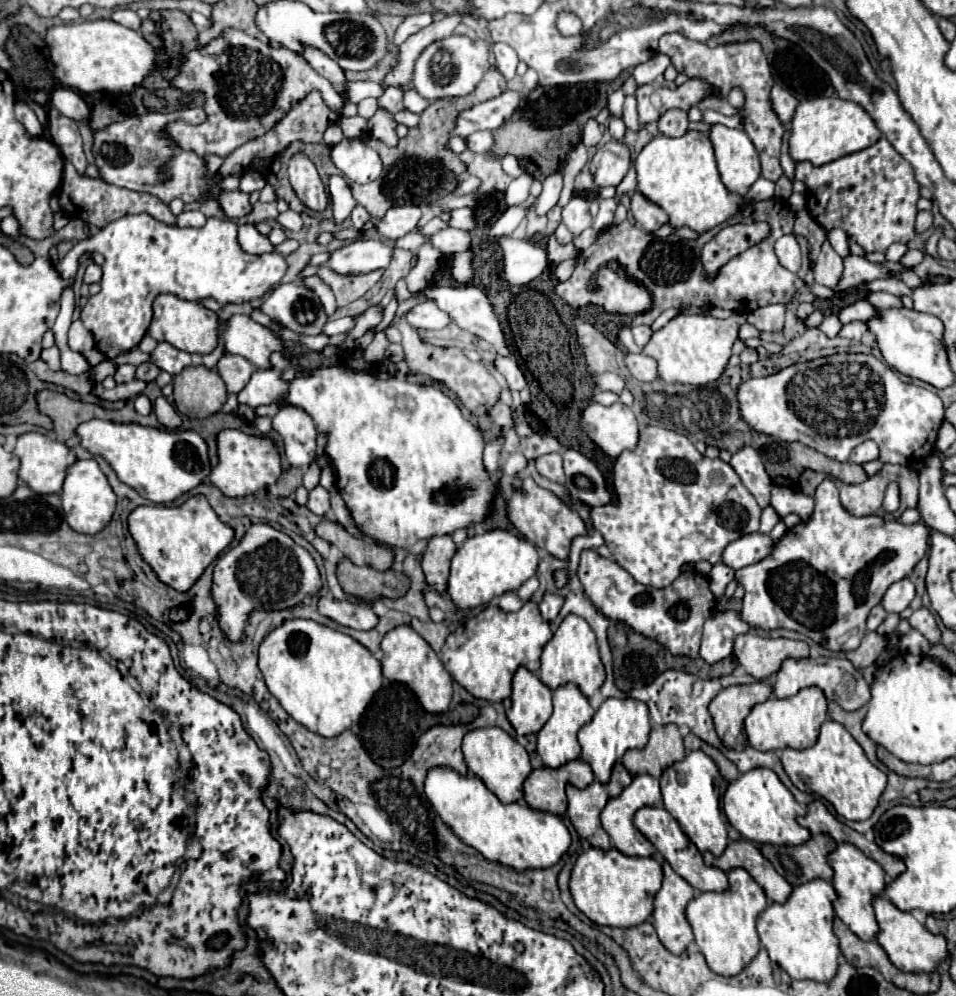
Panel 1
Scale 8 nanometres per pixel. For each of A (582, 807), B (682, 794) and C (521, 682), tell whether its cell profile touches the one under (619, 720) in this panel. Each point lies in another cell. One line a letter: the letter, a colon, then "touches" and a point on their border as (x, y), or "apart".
A: touches (610, 775)
B: apart
C: apart

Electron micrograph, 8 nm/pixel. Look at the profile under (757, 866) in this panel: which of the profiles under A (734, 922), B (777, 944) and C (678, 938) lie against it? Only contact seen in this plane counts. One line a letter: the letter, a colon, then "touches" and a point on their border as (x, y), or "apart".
A: touches (754, 880)
B: touches (786, 898)
C: apart

